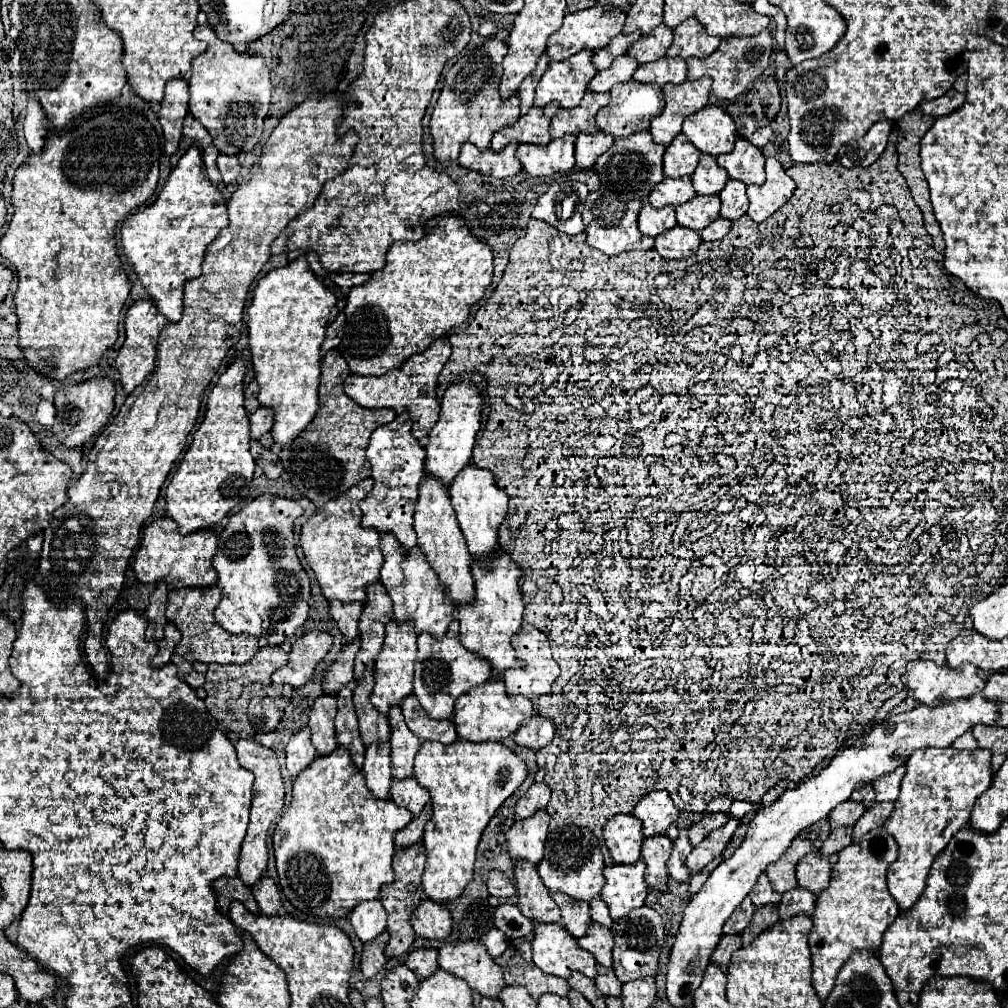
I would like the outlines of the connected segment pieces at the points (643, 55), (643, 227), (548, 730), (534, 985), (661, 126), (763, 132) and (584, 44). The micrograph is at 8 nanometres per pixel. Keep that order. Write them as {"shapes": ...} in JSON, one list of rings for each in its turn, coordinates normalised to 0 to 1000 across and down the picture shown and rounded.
{"shapes":[[[[654,24],[652,30],[648,30],[648,34],[640,36],[640,38],[634,38],[622,50],[622,56],[632,60],[634,63],[650,62],[650,60],[660,56],[662,48],[666,46],[666,38],[668,38],[668,30],[664,30],[660,24]]],[[[640,202],[634,210],[634,230],[640,234],[654,234],[656,230],[664,228],[672,224],[672,216],[670,216],[670,206],[668,204],[660,204],[656,208],[648,206],[646,202]]],[[[529,710],[525,716],[521,716],[513,728],[509,730],[509,734],[515,740],[527,742],[527,744],[535,744],[539,740],[543,740],[549,734],[551,728],[551,720],[547,712],[539,712],[539,710]]],[[[507,933],[505,940],[491,950],[491,954],[499,960],[501,976],[515,976],[525,982],[525,986],[533,992],[539,986],[563,988],[564,976],[553,968],[539,966],[527,952],[527,937],[515,933]]],[[[693,77],[689,81],[678,81],[674,85],[658,85],[660,109],[656,115],[648,117],[646,133],[648,141],[664,145],[666,139],[676,133],[676,123],[684,113],[697,109],[703,101],[705,77]]],[[[757,125],[757,127],[753,127],[751,131],[747,131],[747,133],[743,135],[743,141],[749,143],[749,145],[753,145],[753,147],[757,147],[757,145],[763,141],[765,133],[767,133],[765,125]]],[[[588,6],[588,8],[574,10],[574,12],[564,12],[561,16],[559,26],[551,34],[545,36],[543,56],[545,56],[545,60],[557,62],[557,60],[563,60],[564,56],[576,52],[578,48],[582,48],[582,50],[594,50],[594,48],[602,46],[604,40],[618,30],[618,24],[620,24],[620,12],[618,10],[602,12],[596,6]]]]}

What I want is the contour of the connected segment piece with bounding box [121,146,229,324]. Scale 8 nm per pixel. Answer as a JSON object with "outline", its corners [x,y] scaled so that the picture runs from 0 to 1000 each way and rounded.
{"outline":[[[189,145],[178,159],[156,198],[124,218],[120,226],[124,256],[132,262],[132,268],[152,302],[170,321],[180,317],[182,282],[199,272],[205,244],[225,222],[227,218],[221,194],[207,181],[195,145]]]}

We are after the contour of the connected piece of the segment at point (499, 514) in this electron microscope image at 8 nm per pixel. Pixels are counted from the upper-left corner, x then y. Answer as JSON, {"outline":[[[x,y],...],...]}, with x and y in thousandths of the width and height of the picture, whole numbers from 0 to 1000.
{"outline":[[[461,462],[459,470],[453,470],[449,482],[445,482],[447,500],[451,504],[457,528],[463,536],[463,544],[469,556],[485,556],[495,542],[495,522],[503,510],[505,492],[491,482],[489,470],[485,466],[475,466],[473,462]]]}

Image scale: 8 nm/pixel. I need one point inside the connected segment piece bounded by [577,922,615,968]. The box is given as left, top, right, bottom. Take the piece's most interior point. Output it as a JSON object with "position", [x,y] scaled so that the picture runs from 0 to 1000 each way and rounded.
{"position":[594,934]}

